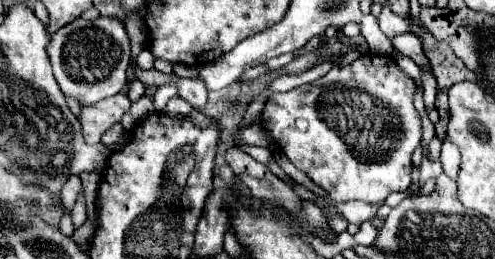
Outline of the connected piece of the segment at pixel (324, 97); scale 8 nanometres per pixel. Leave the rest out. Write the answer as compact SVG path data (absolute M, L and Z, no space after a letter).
M364 53L352 65L332 69L310 87L272 93L262 111L262 127L332 201L384 203L390 193L406 191L412 183L412 153L422 137L414 93L414 79L396 67L394 57Z

